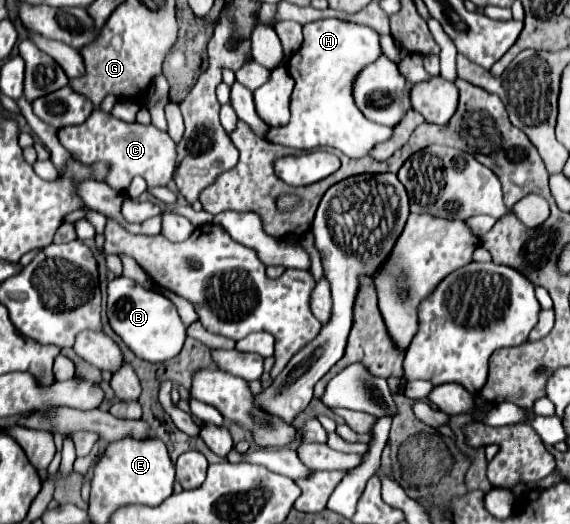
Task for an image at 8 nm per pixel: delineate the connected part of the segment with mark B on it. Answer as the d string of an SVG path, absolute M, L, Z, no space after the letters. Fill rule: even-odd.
M118 276L108 284L108 320L112 330L128 344L128 348L146 362L172 360L180 354L186 340L188 326L180 320L174 302L126 276Z

